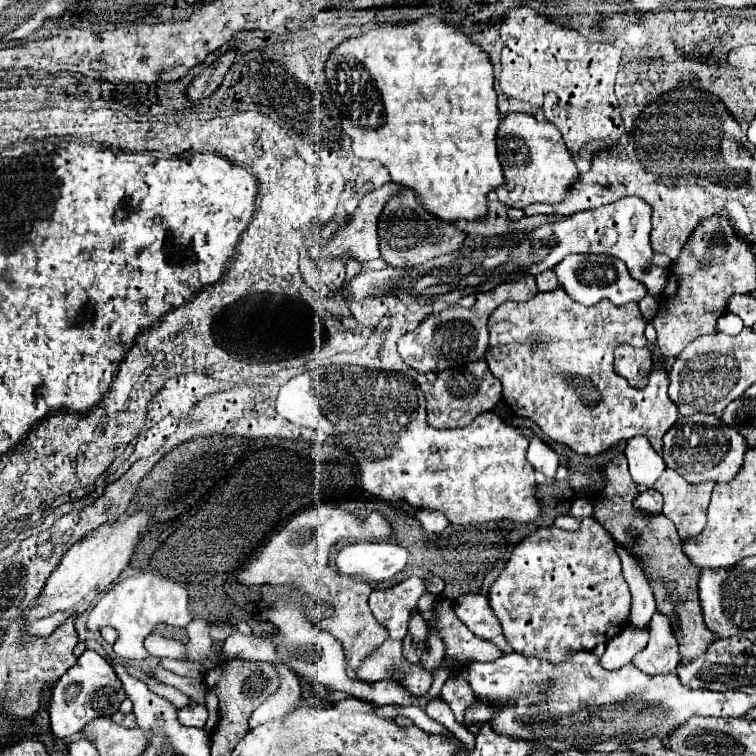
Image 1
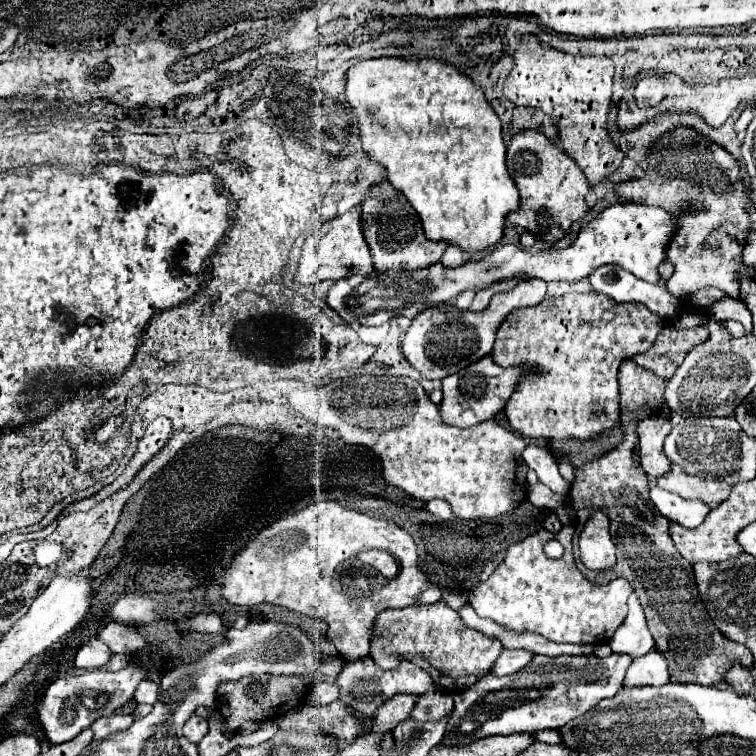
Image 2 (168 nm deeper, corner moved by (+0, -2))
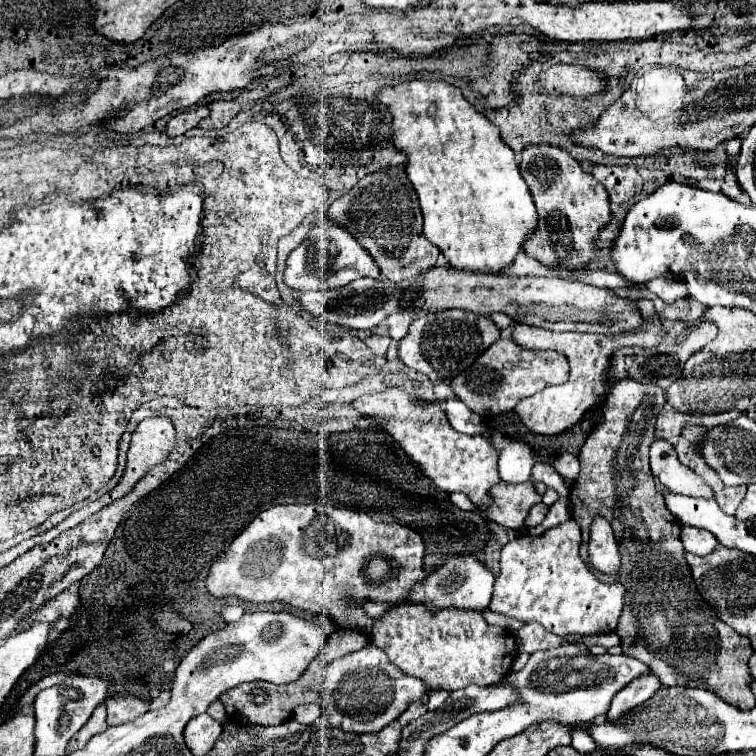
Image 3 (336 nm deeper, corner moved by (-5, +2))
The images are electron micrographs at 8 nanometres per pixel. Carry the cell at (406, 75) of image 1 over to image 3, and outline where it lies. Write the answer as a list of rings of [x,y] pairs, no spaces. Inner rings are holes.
[[[412,80],[412,82],[402,82],[402,84],[394,86],[394,88],[388,86],[378,94],[378,100],[382,104],[386,104],[390,108],[390,114],[394,116],[394,120],[392,120],[394,146],[408,156],[406,172],[408,172],[408,178],[412,180],[412,186],[414,186],[414,190],[416,190],[416,194],[420,198],[420,208],[422,208],[422,214],[424,214],[424,236],[434,246],[440,248],[440,252],[448,260],[448,266],[452,266],[456,270],[464,270],[464,272],[472,272],[472,274],[500,274],[502,270],[510,268],[514,264],[514,260],[516,260],[516,254],[522,250],[522,244],[536,230],[538,212],[536,212],[532,194],[530,194],[524,178],[520,176],[518,164],[514,160],[514,152],[508,146],[504,146],[504,142],[500,140],[500,130],[494,124],[490,124],[480,112],[476,112],[474,106],[470,102],[466,102],[466,98],[462,96],[462,92],[456,86],[450,86],[450,84],[440,82],[440,80]]]

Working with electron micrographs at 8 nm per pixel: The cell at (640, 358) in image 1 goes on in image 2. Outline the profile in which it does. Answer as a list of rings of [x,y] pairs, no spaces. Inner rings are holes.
[[[627,358],[619,368],[619,390],[625,440],[599,460],[579,466],[575,470],[575,484],[571,486],[567,498],[567,502],[577,508],[575,526],[581,526],[581,520],[589,520],[589,516],[595,512],[607,514],[611,522],[611,538],[617,546],[617,564],[607,570],[589,570],[585,566],[581,570],[591,582],[601,582],[601,578],[611,580],[617,576],[627,578],[643,604],[657,648],[669,660],[671,680],[711,686],[723,680],[723,668],[727,668],[727,660],[737,658],[751,666],[753,656],[743,644],[727,640],[707,616],[705,604],[699,598],[695,584],[693,566],[683,560],[679,552],[675,552],[675,544],[669,536],[669,520],[661,512],[655,512],[655,506],[647,496],[647,474],[631,460],[631,452],[637,442],[633,426],[635,416],[643,416],[643,412],[661,408],[665,382],[651,370],[637,366],[631,358]]]

